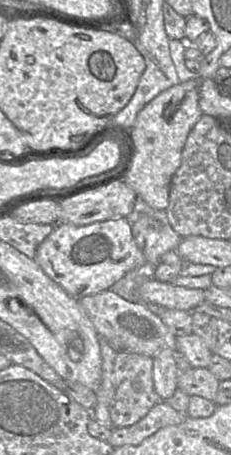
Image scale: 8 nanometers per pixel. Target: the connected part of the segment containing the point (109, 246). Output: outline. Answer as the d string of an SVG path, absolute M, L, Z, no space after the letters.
M127 218L86 226L58 223L39 244L33 260L49 278L76 299L108 290L127 272L147 266L142 250L134 241Z

